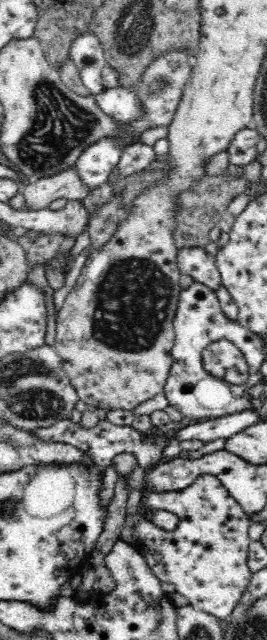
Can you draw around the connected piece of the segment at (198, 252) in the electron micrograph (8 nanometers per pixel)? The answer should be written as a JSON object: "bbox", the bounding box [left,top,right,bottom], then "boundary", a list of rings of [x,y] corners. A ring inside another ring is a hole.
{"bbox":[176,247,222,292],"boundary":[[[183,247],[178,249],[176,262],[181,273],[191,275],[199,282],[215,292],[222,286],[222,277],[215,263],[215,256],[207,254],[200,247]]]}

